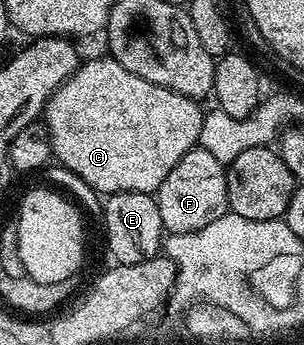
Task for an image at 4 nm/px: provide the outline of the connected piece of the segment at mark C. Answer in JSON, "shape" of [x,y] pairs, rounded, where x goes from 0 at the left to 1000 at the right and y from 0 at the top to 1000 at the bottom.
{"shape":[[[342,162],[342,168],[299,168],[276,177],[257,200],[243,206],[194,249],[188,267],[168,272],[168,284],[155,293],[148,322],[148,374],[168,397],[168,441],[178,467],[197,481],[211,481],[227,499],[240,499],[266,522],[280,522],[280,533],[293,533],[313,548],[316,562],[329,568],[362,568],[395,562],[395,557],[464,557],[467,562],[497,562],[516,554],[533,525],[556,510],[572,481],[586,475],[602,452],[628,432],[655,423],[655,397],[661,394],[661,359],[668,357],[671,310],[645,287],[622,278],[595,278],[582,267],[569,267],[556,255],[530,255],[530,243],[503,243],[490,232],[477,232],[464,220],[451,220],[438,209],[424,209],[424,197],[401,191],[385,171]]]}

